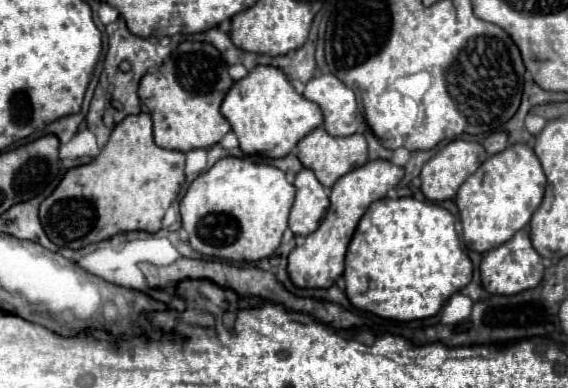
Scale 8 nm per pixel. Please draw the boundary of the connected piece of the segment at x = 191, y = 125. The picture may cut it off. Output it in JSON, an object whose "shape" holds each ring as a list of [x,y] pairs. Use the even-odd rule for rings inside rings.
{"shape":[[[191,40],[181,42],[171,52],[171,58],[155,72],[147,72],[139,82],[139,98],[153,118],[155,144],[179,152],[217,144],[231,130],[231,124],[219,110],[231,86],[233,78],[227,72],[227,62],[215,46]]]}

